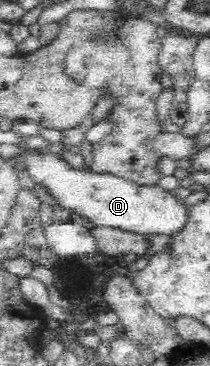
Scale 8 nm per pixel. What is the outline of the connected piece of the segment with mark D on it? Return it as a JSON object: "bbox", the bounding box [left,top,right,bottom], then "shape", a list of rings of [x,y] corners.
{"bbox":[27,151,190,236],"shape":[[[29,151],[29,154],[31,155],[27,161],[27,167],[32,178],[35,178],[36,182],[43,184],[51,192],[51,195],[56,197],[62,209],[75,211],[78,215],[86,217],[89,222],[94,223],[96,227],[109,227],[139,235],[172,236],[184,230],[186,224],[188,224],[190,209],[186,208],[186,203],[178,198],[173,190],[165,190],[160,185],[140,186],[124,178],[96,174],[88,170],[73,169],[66,161],[50,153],[37,155],[33,151]]]}

